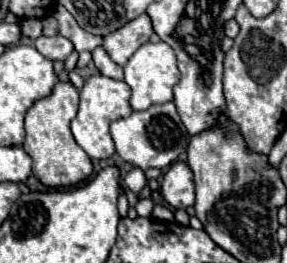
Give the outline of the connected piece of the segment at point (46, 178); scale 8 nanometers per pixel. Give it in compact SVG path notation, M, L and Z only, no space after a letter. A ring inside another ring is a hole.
M57 83L53 93L33 103L25 115L25 141L23 149L33 159L33 175L45 187L69 187L85 181L93 173L89 155L75 143L69 123L77 115L79 91L73 83Z

